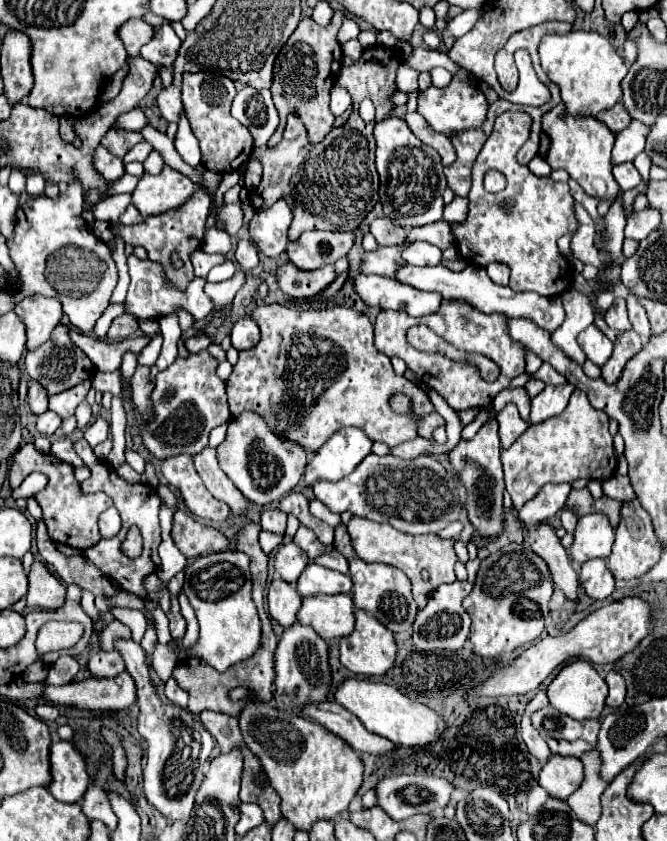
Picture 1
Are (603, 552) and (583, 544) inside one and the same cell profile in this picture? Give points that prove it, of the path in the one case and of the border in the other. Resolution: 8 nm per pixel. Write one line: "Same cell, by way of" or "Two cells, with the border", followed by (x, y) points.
Same cell, by way of (593, 547)

